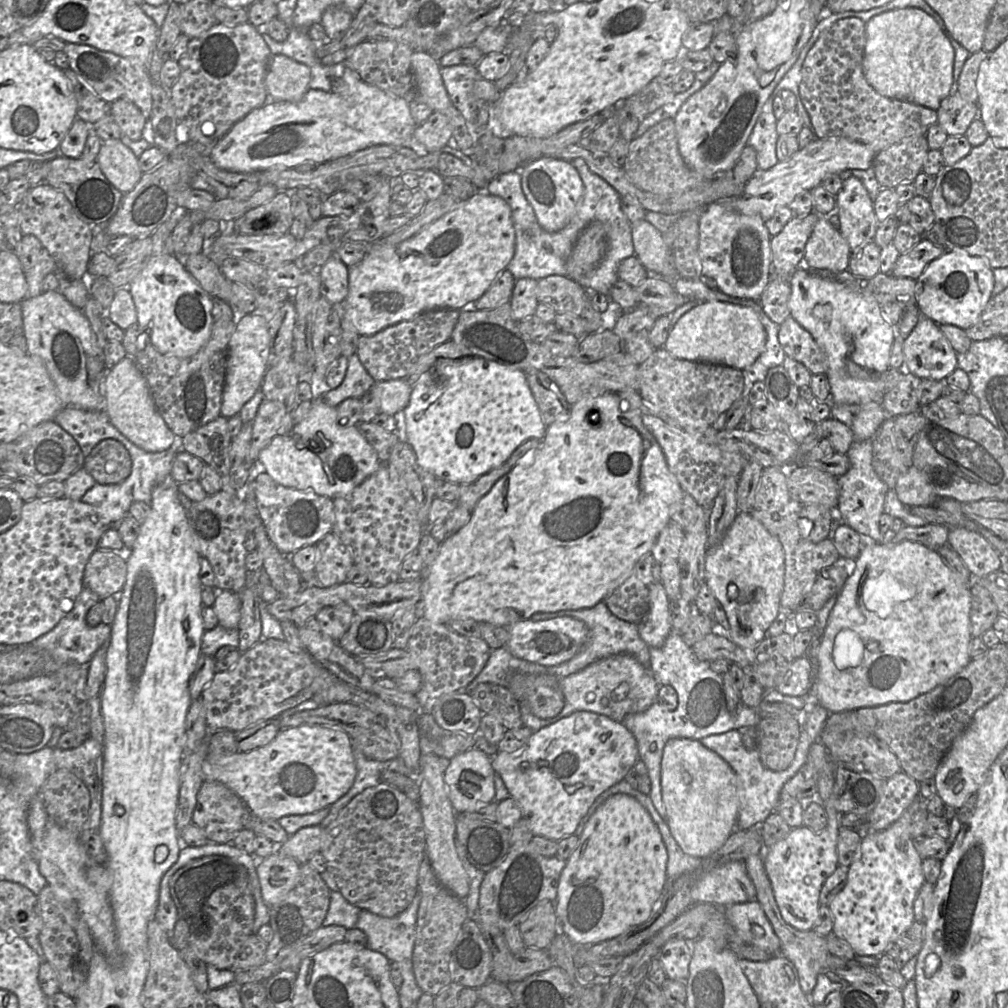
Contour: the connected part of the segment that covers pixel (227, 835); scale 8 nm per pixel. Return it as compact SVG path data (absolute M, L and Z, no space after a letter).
M205 780L197 794L192 823L215 844L233 842L251 813L243 800L218 781Z

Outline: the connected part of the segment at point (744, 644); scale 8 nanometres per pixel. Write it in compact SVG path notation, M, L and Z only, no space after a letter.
M738 512L722 540L717 545L708 547L705 558L705 583L708 585L717 602L725 611L729 623L729 639L737 646L746 651L751 651L754 650L756 646L767 636L767 629L781 611L780 598L784 587L784 576L785 552L782 544L778 540L777 536L770 534L769 531L759 521L754 519L748 512Z

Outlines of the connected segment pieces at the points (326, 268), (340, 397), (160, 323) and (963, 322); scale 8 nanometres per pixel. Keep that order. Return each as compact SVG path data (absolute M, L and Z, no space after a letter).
M336 255L322 266L320 278L321 295L331 304L342 302L348 294L349 269Z
M357 352L348 358L348 366L342 383L326 391L322 398L330 406L337 407L347 398L361 398L370 390L375 380L362 365Z
M216 199L205 210L187 210L178 207L151 235L152 251L141 271L132 279L128 289L137 313L137 323L150 337L151 344L164 355L189 358L198 353L209 340L215 320L212 297L200 286L183 264L173 255L164 252L166 238L172 234L181 217L189 215L194 222L216 219L221 223L233 222L249 210L247 200Z
M946 251L930 262L916 281L916 305L920 314L938 325L950 324L963 330L977 323L994 287L993 270L987 260L954 251Z

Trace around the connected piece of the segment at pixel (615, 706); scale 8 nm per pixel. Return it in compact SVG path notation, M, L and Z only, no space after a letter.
M618 654L598 660L559 681L559 688L564 697L564 706L557 716L547 719L538 718L530 712L526 704L522 703L519 703L519 709L524 726L532 732L576 711L594 712L622 722L627 715L643 712L654 704L659 686L661 685L655 680L652 672L642 666L634 657Z

